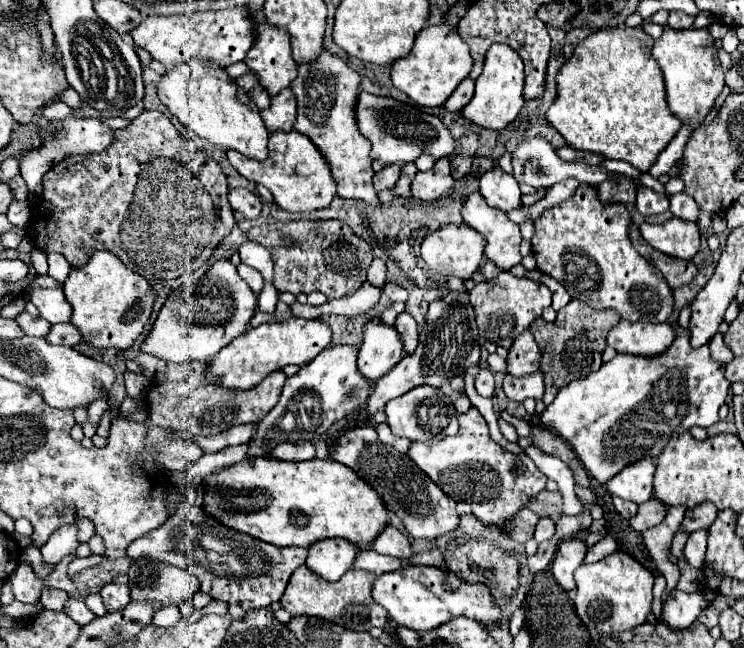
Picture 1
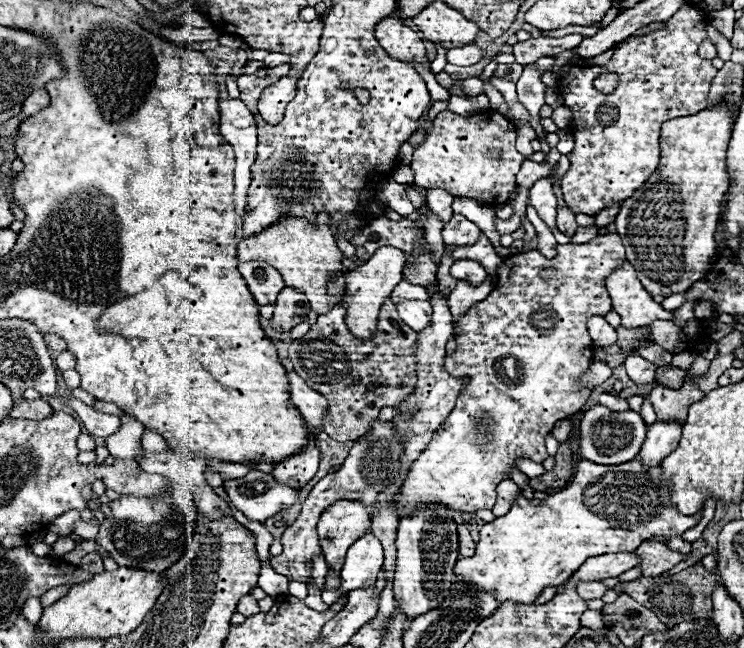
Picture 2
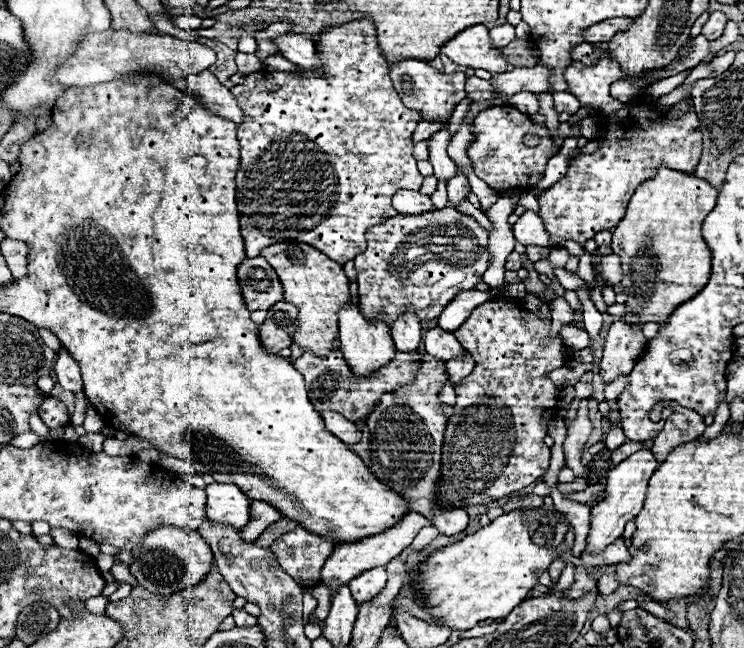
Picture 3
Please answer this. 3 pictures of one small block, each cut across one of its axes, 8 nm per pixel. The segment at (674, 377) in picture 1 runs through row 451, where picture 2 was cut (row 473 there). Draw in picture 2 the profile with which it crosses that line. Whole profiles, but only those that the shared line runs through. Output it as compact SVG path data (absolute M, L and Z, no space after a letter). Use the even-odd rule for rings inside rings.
M580 460L574 468L572 480L544 500L516 496L506 516L500 516L480 530L476 556L458 558L454 566L456 580L472 580L478 588L494 592L498 602L514 600L518 604L532 604L536 596L548 586L566 582L590 556L606 552L632 552L652 536L678 536L694 528L702 520L702 510L694 516L684 516L670 502L670 488L662 482L662 466L644 466L640 460L630 460L618 466L602 466Z

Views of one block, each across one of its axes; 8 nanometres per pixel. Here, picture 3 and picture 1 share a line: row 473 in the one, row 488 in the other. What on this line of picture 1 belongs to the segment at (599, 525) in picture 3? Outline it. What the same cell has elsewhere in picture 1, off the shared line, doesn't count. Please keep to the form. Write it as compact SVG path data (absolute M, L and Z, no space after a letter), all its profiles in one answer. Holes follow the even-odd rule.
M638 460L638 464L628 464L614 480L606 486L612 494L642 504L654 496L654 464L656 460Z

